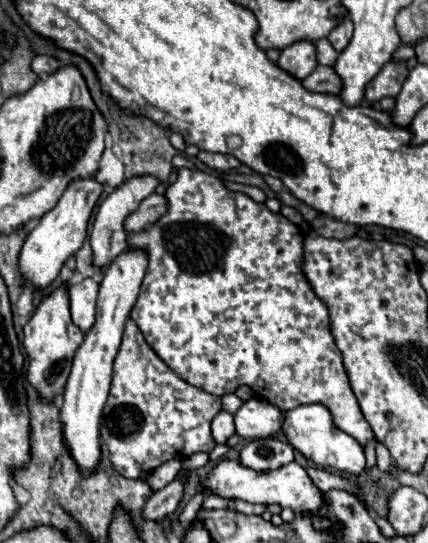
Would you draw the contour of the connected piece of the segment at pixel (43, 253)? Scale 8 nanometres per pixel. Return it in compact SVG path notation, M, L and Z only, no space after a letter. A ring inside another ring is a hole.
M90 176L88 180L76 180L76 184L68 184L64 196L60 196L58 204L52 212L46 212L36 226L30 230L22 252L20 252L20 272L24 280L32 282L36 288L46 288L60 272L62 264L68 256L76 254L86 238L86 228L90 214L102 194L102 184L96 184L96 178Z

